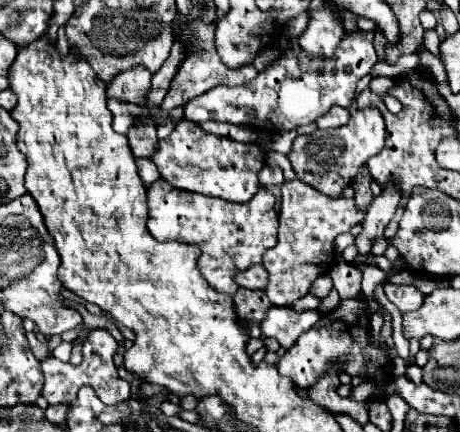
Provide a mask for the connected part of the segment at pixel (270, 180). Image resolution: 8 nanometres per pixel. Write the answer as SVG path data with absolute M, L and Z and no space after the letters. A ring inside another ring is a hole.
M264 167L260 171L258 179L260 179L260 187L272 187L272 185L280 185L284 181L280 167Z

